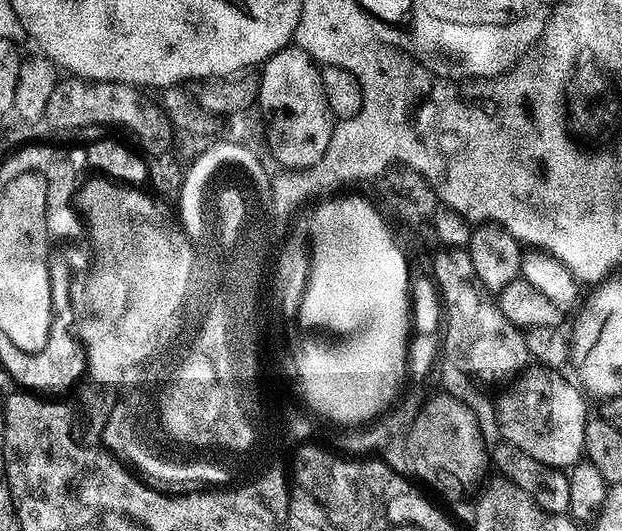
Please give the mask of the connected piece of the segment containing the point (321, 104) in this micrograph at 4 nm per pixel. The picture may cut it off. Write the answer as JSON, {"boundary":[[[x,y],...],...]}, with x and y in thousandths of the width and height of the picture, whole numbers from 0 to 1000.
{"boundary":[[[477,85],[453,89],[421,121],[413,202],[429,222],[426,245],[436,252],[436,271],[452,313],[482,315],[486,307],[500,307],[506,299],[516,303],[529,281],[539,232],[523,190],[514,132],[514,121]]]}

